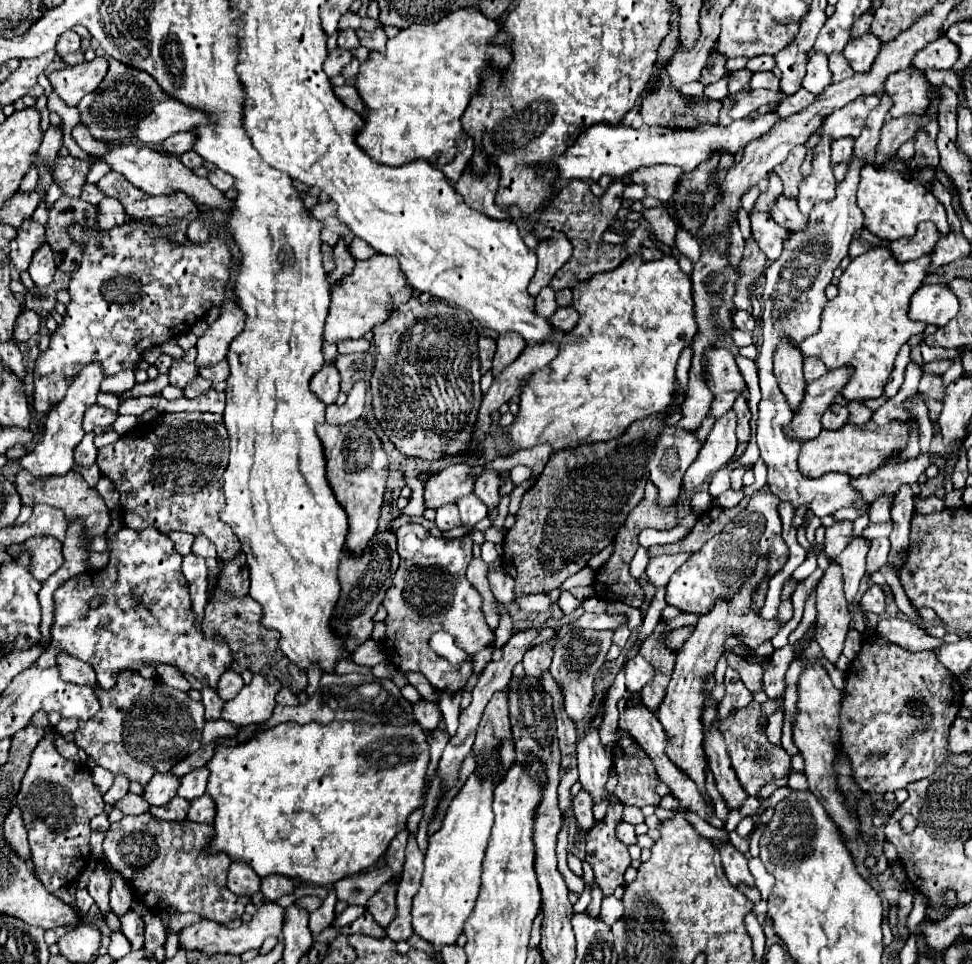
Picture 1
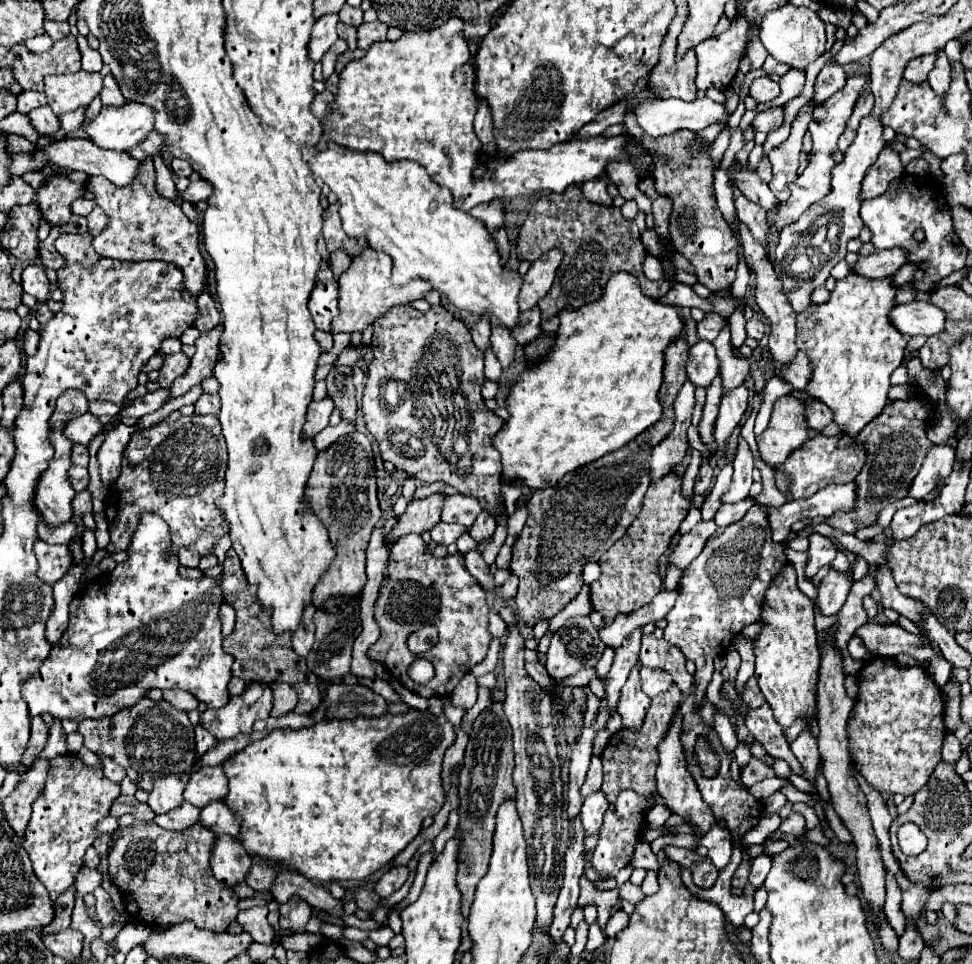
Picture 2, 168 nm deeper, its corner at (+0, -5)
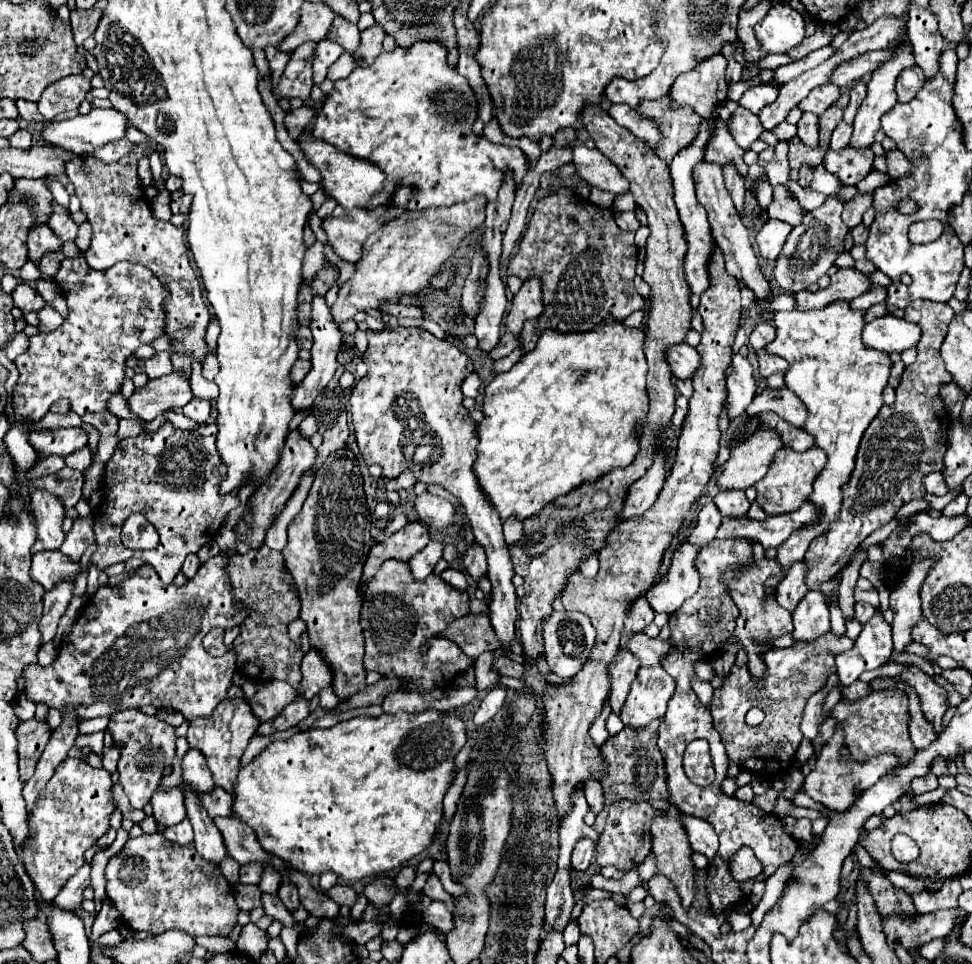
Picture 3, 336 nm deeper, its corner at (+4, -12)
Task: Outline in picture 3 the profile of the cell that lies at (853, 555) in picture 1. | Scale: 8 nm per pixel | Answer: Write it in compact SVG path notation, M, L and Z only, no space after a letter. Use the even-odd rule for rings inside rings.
M811 590L807 596L797 604L793 612L793 638L795 640L815 640L817 636L825 634L831 624L829 624L829 604L823 592Z

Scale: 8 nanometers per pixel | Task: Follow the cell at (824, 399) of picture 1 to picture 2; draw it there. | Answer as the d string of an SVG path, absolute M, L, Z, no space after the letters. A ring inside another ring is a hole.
M781 397L775 401L769 425L757 437L759 455L769 467L779 467L793 449L809 439L803 409L805 405L795 397Z

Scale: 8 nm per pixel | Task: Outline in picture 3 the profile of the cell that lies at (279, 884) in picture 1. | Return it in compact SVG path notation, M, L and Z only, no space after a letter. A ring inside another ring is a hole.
M253 862L253 864L241 866L239 874L241 874L241 882L243 882L243 884L259 884L261 874L263 874L263 868Z

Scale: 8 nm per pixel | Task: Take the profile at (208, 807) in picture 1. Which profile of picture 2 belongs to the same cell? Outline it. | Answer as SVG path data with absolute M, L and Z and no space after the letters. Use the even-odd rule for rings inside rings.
M221 801L209 803L207 807L203 807L199 823L203 827L209 827L209 831L213 831L215 835L237 837L241 829L241 817L233 815L233 811Z

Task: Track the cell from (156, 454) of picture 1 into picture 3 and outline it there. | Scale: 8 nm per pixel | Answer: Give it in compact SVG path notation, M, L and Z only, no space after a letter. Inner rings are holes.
M165 422L155 432L139 434L135 438L125 438L117 444L113 456L105 466L103 500L95 510L93 530L97 540L97 552L93 554L91 564L95 564L99 570L105 570L107 566L125 562L129 558L129 550L121 544L121 528L129 514L141 512L147 516L147 520L157 528L161 536L157 550L153 550L153 568L165 584L173 582L173 578L181 572L183 560L189 554L197 554L205 544L209 544L219 534L219 528L223 526L227 512L239 506L237 494L233 494L233 500L223 500L217 492L221 482L221 474L219 474L221 458L215 450L215 438L217 438L215 424L201 424L195 430L181 430Z

